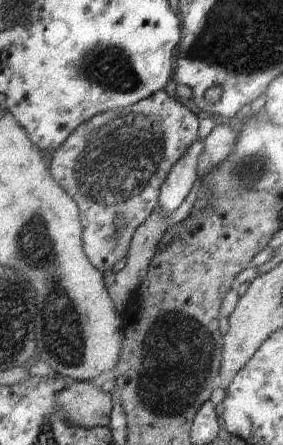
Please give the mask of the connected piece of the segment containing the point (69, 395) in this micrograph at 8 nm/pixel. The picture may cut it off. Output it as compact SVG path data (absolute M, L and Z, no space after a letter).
M77 381L57 393L64 417L70 425L92 429L107 427L114 398L91 381Z

